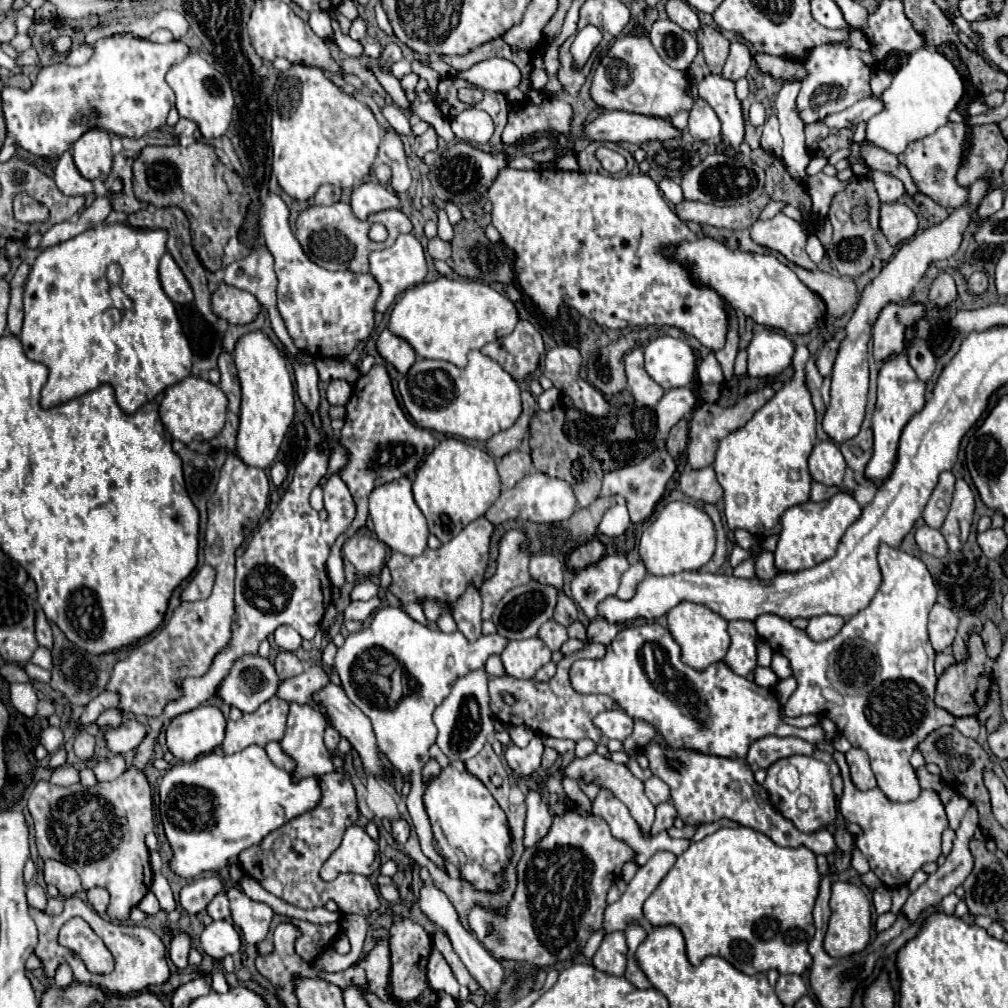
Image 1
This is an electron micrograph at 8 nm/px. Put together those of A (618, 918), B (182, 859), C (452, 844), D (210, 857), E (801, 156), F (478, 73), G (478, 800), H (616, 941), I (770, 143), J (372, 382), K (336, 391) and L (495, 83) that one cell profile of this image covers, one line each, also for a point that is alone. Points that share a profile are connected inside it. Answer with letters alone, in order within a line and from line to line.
A
B D
C G
E
F L
H
I
J
K

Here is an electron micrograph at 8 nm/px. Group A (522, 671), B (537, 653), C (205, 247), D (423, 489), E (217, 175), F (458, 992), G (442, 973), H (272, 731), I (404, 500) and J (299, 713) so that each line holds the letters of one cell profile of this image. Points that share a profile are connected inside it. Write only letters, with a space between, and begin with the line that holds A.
A B
C E
D
F G
H
I
J

